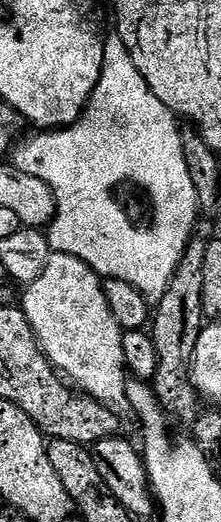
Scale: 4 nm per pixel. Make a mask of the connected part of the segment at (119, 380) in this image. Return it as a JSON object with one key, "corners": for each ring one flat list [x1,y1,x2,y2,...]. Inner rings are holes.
{"corners":[[53,253,50,263,46,263,46,271,42,271,42,275,38,275,38,279,34,279,34,283,27,286,23,293,24,314,52,368,74,383,79,392,93,397,113,411,123,410,128,404,130,374,124,364,122,330,114,311,110,309,102,279,97,273,80,257]]}

